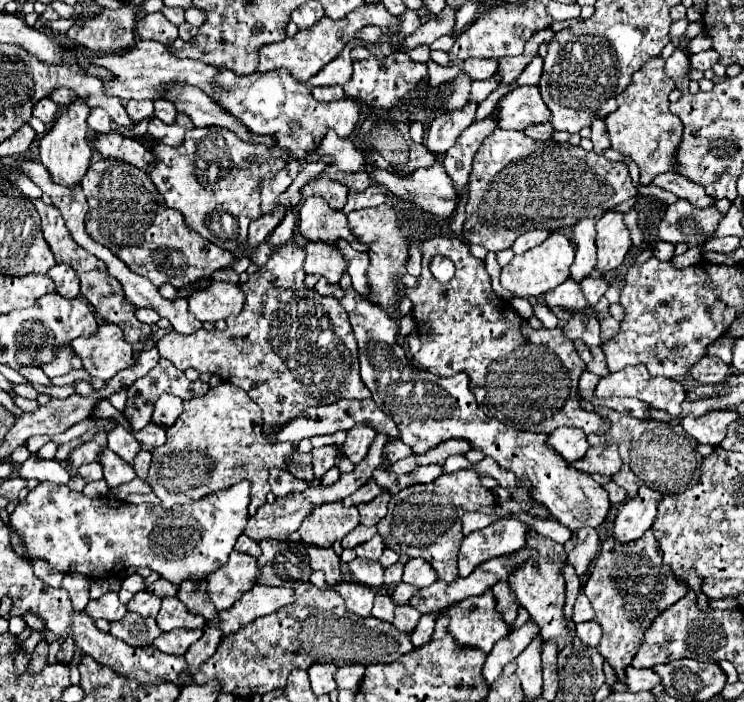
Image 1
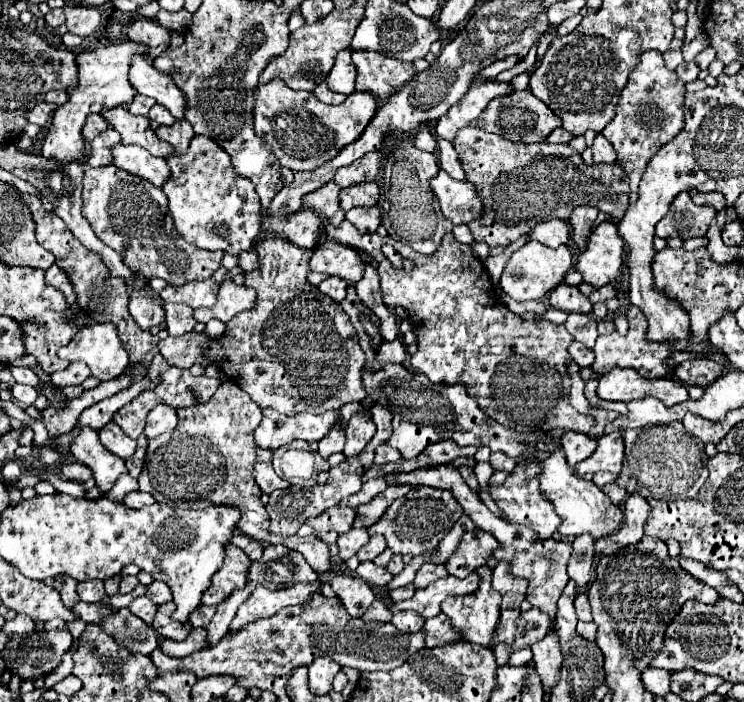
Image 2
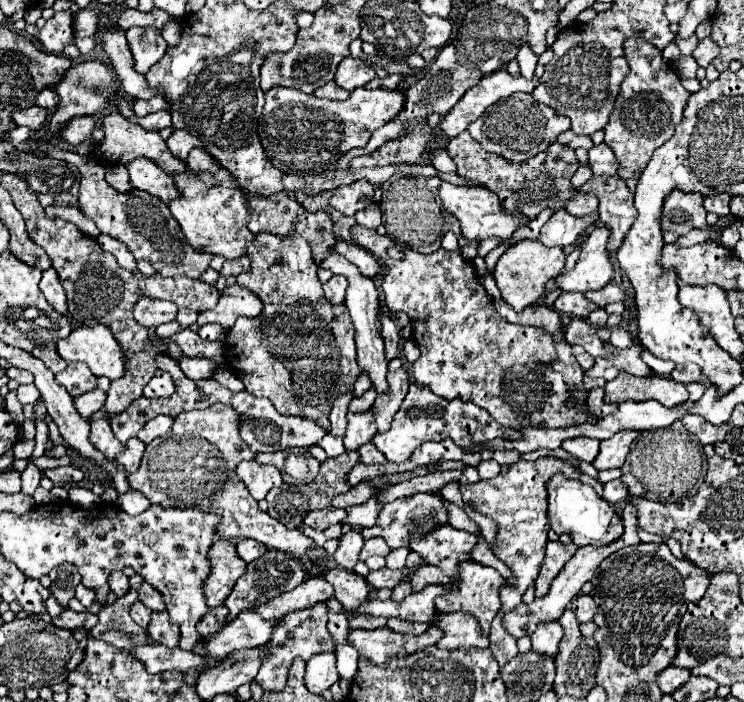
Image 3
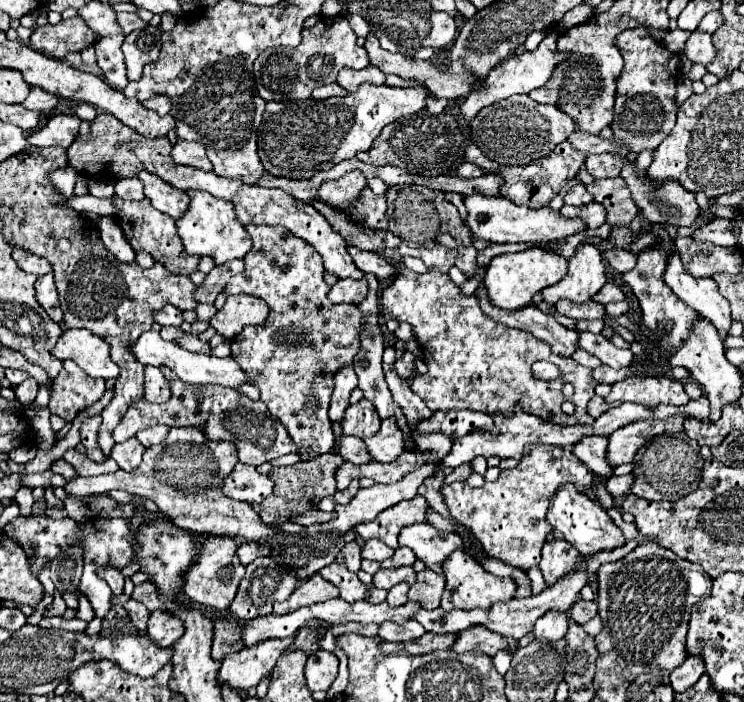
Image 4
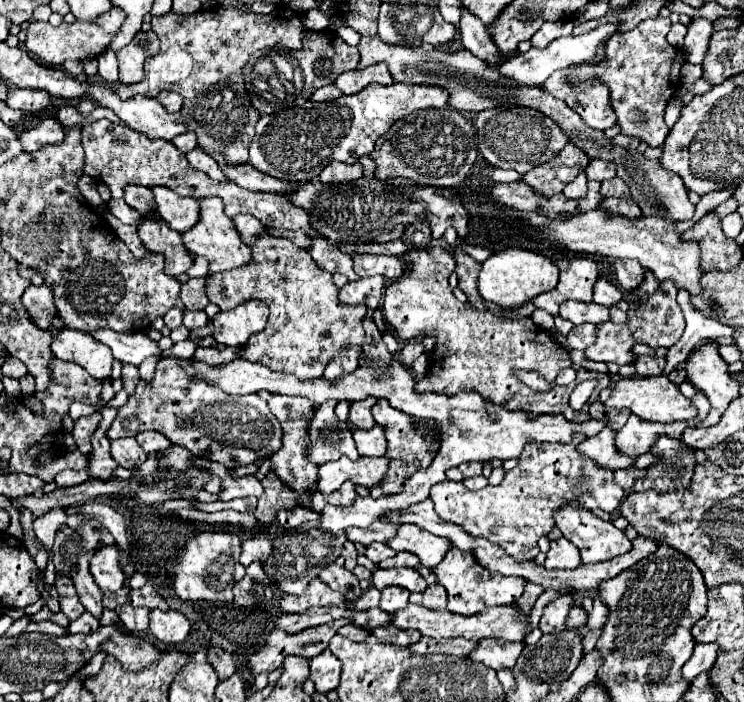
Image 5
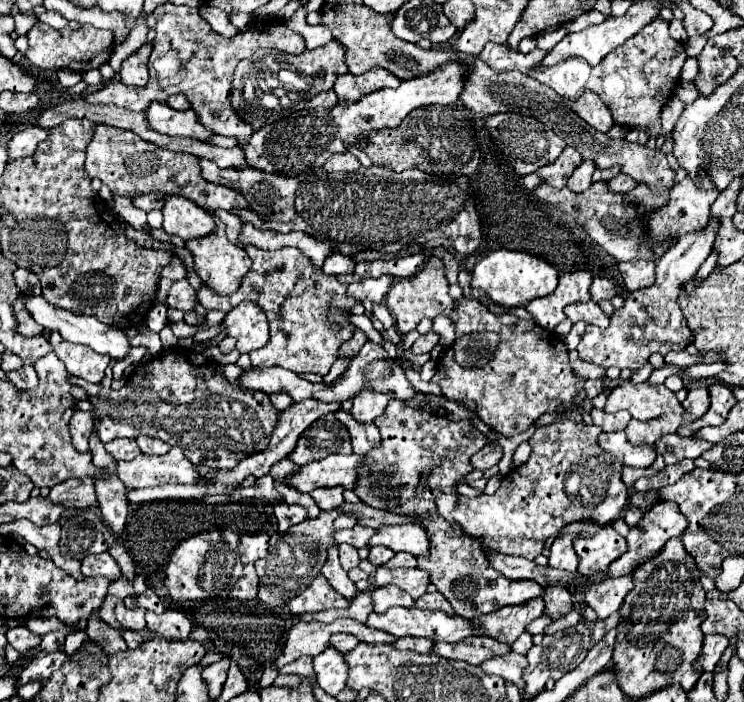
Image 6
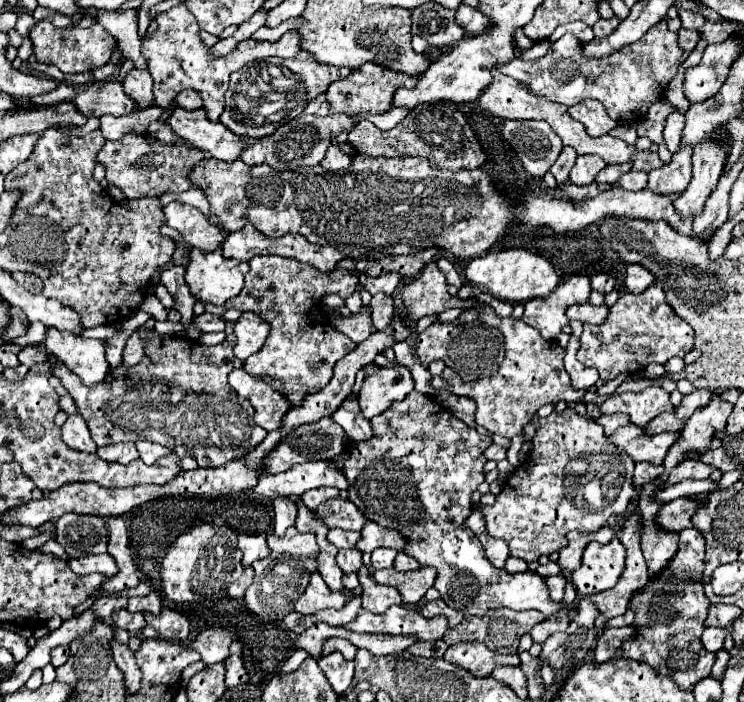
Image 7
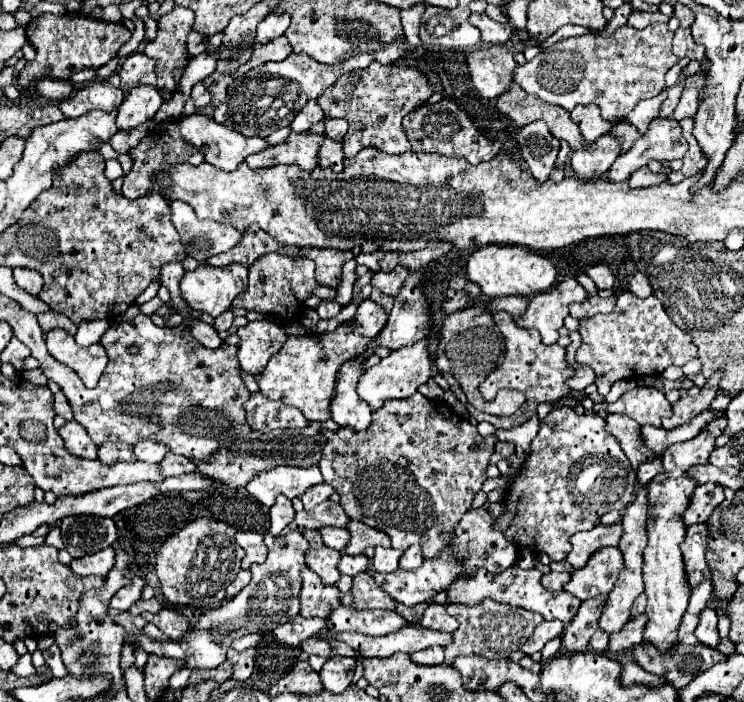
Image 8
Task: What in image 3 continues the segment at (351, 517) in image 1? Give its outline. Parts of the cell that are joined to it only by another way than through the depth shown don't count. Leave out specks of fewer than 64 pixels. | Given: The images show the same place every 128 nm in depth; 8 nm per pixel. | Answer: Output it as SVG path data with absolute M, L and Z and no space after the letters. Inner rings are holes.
M324 508L324 510L310 512L304 518L304 524L306 526L312 526L314 530L326 530L332 524L340 524L344 518L346 518L346 510L340 510L340 508Z

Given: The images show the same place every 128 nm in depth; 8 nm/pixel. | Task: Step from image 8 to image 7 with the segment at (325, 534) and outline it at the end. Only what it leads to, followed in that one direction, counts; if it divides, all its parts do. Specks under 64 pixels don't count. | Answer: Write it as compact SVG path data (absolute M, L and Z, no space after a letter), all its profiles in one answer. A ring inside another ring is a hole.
M330 530L328 532L328 542L332 542L336 548L346 550L346 548L354 548L354 544L360 540L358 532L344 532L344 530Z

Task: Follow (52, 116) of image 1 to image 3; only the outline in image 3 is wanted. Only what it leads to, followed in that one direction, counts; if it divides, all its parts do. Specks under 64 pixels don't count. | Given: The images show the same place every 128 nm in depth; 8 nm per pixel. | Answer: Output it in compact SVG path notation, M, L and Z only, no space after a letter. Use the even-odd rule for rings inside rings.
M30 106L30 108L24 108L24 110L14 110L12 112L12 120L18 124L18 126L28 126L30 130L38 130L44 120L46 120L46 110L44 108L38 108L38 106Z

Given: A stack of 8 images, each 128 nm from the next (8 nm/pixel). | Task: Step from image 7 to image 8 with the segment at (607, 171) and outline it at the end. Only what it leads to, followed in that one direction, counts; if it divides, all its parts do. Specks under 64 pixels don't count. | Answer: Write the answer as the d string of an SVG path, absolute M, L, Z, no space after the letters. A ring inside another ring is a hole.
M654 118L646 134L636 140L636 146L616 158L616 162L606 172L606 178L612 178L612 182L620 182L628 178L632 170L646 166L650 160L676 160L682 158L686 150L688 142L682 136L680 122Z

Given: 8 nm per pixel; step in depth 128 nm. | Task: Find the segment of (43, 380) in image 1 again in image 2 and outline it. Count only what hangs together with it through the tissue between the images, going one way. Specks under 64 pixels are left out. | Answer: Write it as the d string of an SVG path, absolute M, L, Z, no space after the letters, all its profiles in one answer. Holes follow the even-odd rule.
M10 368L10 372L12 372L12 376L14 376L14 380L16 380L18 384L38 386L38 382L40 382L30 368Z

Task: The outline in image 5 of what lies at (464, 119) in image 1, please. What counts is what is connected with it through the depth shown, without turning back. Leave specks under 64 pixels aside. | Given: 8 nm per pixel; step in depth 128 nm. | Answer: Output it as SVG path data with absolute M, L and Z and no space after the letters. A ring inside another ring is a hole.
M602 24L598 26L596 30L590 30L586 34L580 34L580 36L566 36L566 38L556 38L554 42L550 42L544 50L540 48L530 48L526 54L516 54L512 56L512 60L504 62L500 66L502 74L508 74L510 78L516 78L518 82L524 82L524 84L544 84L546 78L554 72L554 70L560 70L560 68L566 68L570 64L582 64L582 62L594 62L596 56L598 56L598 50L604 42L608 42L608 38L612 34L616 34L620 30L618 24Z

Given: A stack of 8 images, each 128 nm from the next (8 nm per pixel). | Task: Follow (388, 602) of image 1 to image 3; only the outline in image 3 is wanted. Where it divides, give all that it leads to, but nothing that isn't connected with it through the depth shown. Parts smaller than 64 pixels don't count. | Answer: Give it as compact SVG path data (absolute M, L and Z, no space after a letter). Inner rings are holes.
M350 618L350 628L356 630L376 630L384 626L386 626L386 618Z

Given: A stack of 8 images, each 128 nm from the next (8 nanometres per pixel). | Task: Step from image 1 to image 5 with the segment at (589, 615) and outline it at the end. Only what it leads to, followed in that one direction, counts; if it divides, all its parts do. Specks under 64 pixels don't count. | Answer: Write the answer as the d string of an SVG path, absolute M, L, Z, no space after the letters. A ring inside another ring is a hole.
M574 606L570 610L568 618L566 618L566 628L580 628L580 626L584 626L586 624L586 618L588 618L586 610L582 606Z

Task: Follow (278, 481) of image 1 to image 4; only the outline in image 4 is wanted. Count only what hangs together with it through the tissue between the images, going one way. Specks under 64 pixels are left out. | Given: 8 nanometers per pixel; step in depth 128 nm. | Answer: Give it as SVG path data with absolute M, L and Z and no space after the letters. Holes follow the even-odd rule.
M236 464L234 472L225 479L221 490L234 500L262 502L266 496L272 494L272 480L260 474L254 466Z

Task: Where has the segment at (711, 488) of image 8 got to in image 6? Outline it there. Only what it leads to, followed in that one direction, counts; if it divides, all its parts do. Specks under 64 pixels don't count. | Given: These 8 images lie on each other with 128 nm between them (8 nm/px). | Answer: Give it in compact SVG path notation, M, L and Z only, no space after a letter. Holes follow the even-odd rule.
M658 502L648 510L638 524L628 534L628 552L622 554L616 562L612 562L610 576L628 574L640 562L646 562L660 550L670 538L680 536L688 528L688 522L680 518L680 510L676 502Z

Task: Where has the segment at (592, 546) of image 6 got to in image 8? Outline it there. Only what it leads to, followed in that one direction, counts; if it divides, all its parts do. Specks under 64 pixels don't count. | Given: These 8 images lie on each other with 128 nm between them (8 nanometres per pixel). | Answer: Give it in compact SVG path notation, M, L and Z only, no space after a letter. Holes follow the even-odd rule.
M604 548L592 554L588 564L572 572L572 580L564 586L566 592L580 600L588 600L600 594L610 594L616 574L620 572L622 558L618 548Z

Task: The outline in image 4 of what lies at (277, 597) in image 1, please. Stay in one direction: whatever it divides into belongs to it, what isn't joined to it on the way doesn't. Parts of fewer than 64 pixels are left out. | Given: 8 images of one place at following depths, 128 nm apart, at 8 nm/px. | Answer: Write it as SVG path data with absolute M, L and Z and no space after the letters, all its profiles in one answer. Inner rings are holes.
M314 574L312 578L308 578L306 582L302 582L284 602L276 602L274 604L274 614L288 614L294 612L302 606L310 606L310 604L318 604L318 602L326 602L330 598L338 598L340 590L336 586L332 586L328 580L320 578L320 574Z

